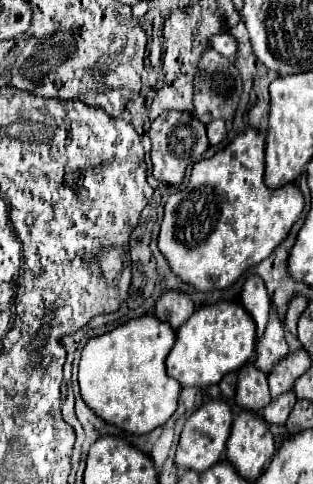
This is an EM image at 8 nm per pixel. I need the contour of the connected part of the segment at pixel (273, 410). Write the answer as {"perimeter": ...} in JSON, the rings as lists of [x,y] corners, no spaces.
{"perimeter":[[[293,390],[283,392],[281,396],[273,398],[273,400],[267,404],[267,408],[263,410],[263,418],[265,418],[269,424],[285,424],[285,420],[287,420],[287,416],[289,416],[289,412],[293,410],[295,402],[297,402],[297,396],[295,396]]]}

